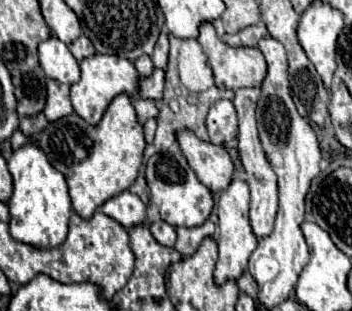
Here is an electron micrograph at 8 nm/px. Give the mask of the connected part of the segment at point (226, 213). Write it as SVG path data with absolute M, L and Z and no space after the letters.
M233 179L231 185L221 193L219 199L219 231L215 235L217 247L219 247L219 259L215 267L215 285L223 285L227 281L237 281L245 271L247 271L247 259L257 247L255 233L251 231L251 221L249 221L249 187L241 179Z

